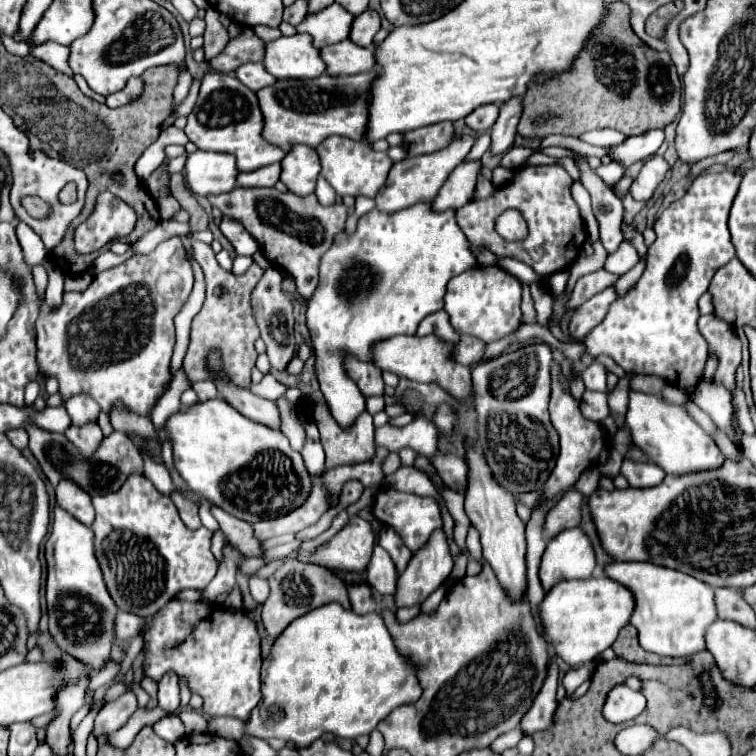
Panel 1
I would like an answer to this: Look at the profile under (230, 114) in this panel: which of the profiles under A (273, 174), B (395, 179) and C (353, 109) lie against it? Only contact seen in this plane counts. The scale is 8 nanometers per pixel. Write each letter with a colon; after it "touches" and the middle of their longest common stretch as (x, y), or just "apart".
A: touches (260, 166)
B: apart
C: touches (264, 124)

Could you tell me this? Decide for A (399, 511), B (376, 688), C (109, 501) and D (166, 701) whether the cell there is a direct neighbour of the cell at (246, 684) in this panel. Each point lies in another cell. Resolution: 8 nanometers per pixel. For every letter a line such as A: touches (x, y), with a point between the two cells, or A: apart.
A: apart
B: touches (252, 708)
C: touches (159, 610)
D: touches (169, 671)

